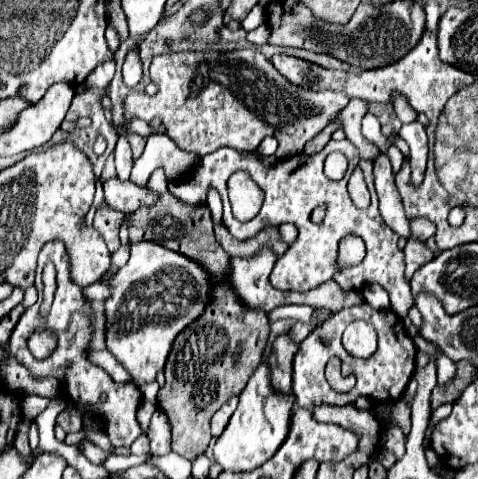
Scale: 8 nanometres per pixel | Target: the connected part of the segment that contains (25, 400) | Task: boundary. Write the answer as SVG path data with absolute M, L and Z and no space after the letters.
M22 396L22 416L38 416L50 404L48 398Z

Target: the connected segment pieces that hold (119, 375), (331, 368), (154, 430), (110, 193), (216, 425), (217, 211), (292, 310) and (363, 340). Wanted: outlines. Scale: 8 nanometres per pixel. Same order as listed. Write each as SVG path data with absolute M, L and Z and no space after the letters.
M90 352L90 358L92 358L92 362L96 362L100 368L104 368L104 370L114 378L114 382L120 382L120 384L132 382L132 376L124 370L124 366L122 366L110 352Z
M332 357L326 366L325 377L333 390L338 393L350 391L356 384L354 374L343 377L341 374L341 360L338 357Z
M160 410L154 412L148 432L146 432L148 440L150 440L150 452L154 456L164 456L170 452L170 430L168 430L168 418L164 418L164 414Z
M110 178L104 180L104 198L106 202L120 210L120 212L134 212L136 208L144 206L144 204L152 204L156 202L156 192L148 192L146 188L140 188L132 182L122 182L118 178Z
M234 396L234 398L230 398L230 400L212 416L212 436L214 436L214 438L218 438L218 436L224 432L224 428L226 428L226 424L228 424L230 416L234 414L236 406L238 406L238 398Z
M214 188L208 190L208 200L206 202L208 202L210 210L212 210L212 220L222 222L222 200L220 200L220 194Z
M296 304L296 306L282 306L282 308L276 308L274 312L270 312L268 316L274 320L280 320L280 318L294 318L294 320L302 320L302 322L308 322L312 318L314 308L312 306L306 306L306 304Z
M354 321L345 329L342 344L354 358L370 358L378 348L378 338L373 327L363 321Z

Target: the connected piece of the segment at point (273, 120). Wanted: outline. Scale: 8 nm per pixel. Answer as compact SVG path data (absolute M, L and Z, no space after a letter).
M256 48L248 50L208 50L208 52L178 52L178 54L162 54L152 60L150 66L152 82L160 88L156 96L149 96L145 92L136 91L128 95L124 102L123 127L128 128L129 121L136 117L144 118L146 122L152 122L152 118L162 118L162 124L168 126L168 136L186 152L194 152L198 156L210 154L222 146L240 150L240 152L252 152L260 144L262 138L274 136L278 140L276 158L296 156L302 152L304 144L318 136L330 122L336 120L336 116L346 108L348 96L344 92L314 92L300 88L292 82L288 82L270 60L264 58L264 54Z

